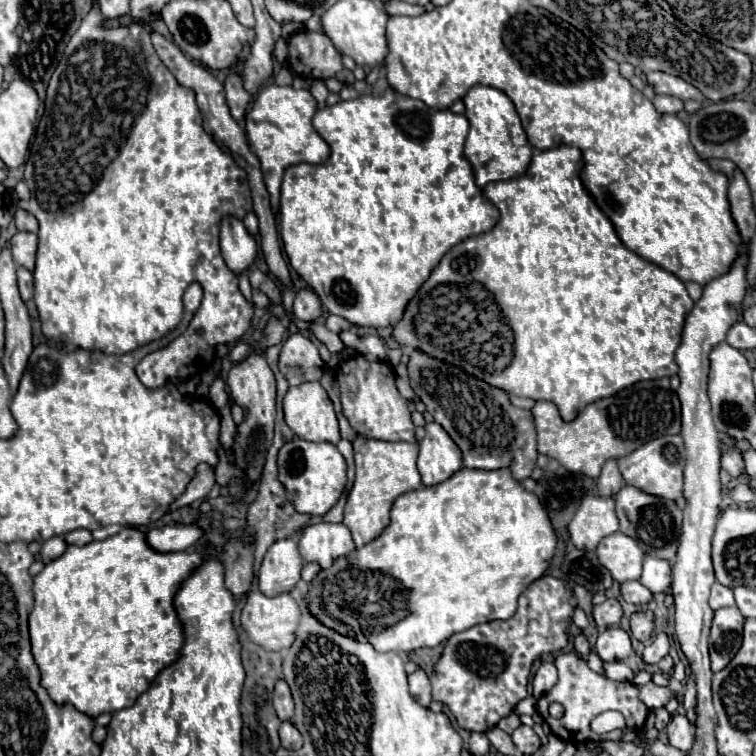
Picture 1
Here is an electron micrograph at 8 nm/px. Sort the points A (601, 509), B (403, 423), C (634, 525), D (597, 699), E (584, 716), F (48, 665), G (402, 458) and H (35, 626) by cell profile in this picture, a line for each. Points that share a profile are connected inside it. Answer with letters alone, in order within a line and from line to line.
A
B
C
D E
F H
G

